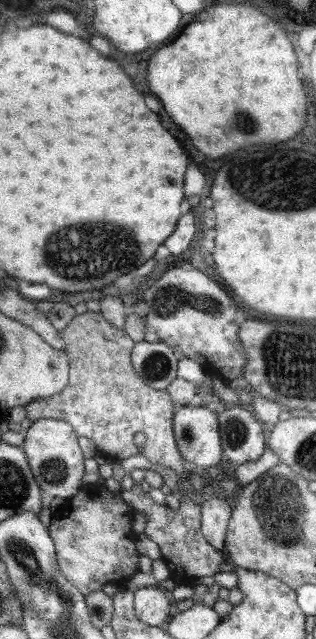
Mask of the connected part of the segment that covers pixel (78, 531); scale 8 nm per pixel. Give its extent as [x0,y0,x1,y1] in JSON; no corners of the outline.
[49,484,140,596]

